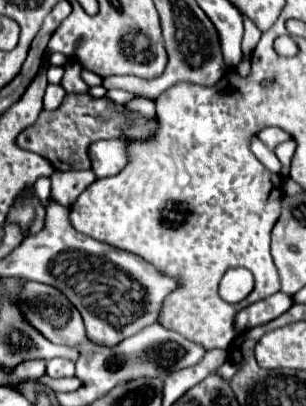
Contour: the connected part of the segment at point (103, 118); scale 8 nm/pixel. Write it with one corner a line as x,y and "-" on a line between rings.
66,95
62,105
56,111
42,111
40,117
36,119
34,125
24,129
16,137
16,145
20,149
32,151
48,159
54,169
60,171
70,171
70,169
90,169
90,157
88,157
88,147
94,141
100,139
146,139
152,137
158,131
158,119
146,119
142,115
134,115
126,107
118,107
110,99
94,99
92,95

